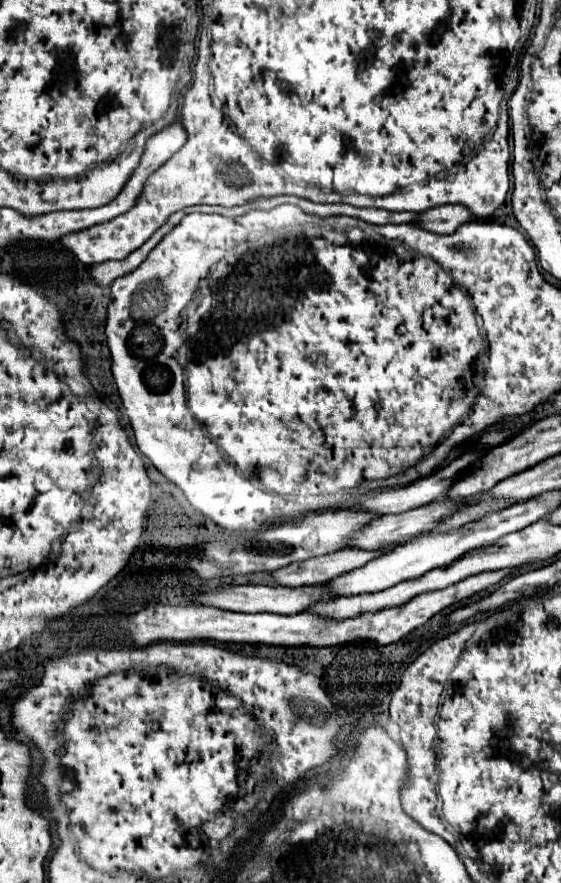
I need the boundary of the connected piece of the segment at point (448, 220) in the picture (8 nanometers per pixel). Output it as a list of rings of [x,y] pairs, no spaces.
[[[442,205],[436,209],[428,209],[424,213],[418,213],[418,217],[412,221],[412,225],[418,225],[418,227],[434,231],[434,233],[452,233],[470,219],[472,219],[472,215],[462,205]]]

